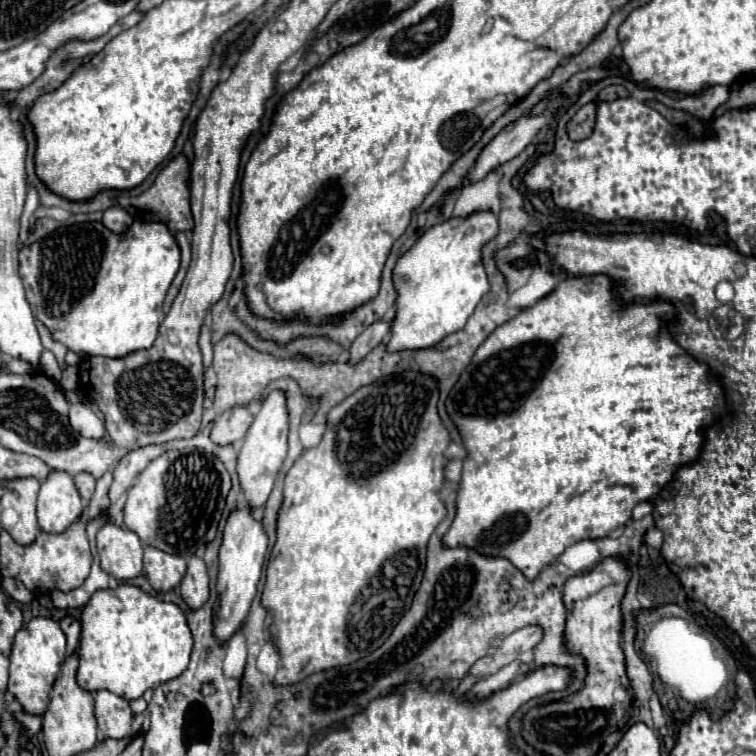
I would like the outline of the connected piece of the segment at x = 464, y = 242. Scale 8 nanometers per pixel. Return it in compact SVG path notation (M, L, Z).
M477 211L469 217L453 217L445 223L431 227L399 261L395 267L395 289L399 291L397 297L397 315L393 319L393 335L387 343L387 351L401 351L401 349L419 349L419 347L433 347L445 335L461 331L467 319L473 315L475 307L491 291L489 277L485 273L485 265L481 261L481 249L495 239L499 233L499 217L493 211Z

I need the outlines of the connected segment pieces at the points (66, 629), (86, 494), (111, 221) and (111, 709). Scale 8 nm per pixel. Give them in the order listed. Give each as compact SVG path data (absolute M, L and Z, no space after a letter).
M63 617L61 621L59 621L59 625L61 625L61 629L63 629L63 633L67 635L67 651L69 651L69 655L71 653L75 653L75 649L79 647L79 637L81 637L81 623L75 619L75 617Z
M79 473L79 475L75 475L77 491L79 491L79 495L81 495L85 501L89 501L89 499L93 497L95 481L97 481L97 479L95 479L91 473Z
M113 205L109 207L105 213L103 213L103 225L111 231L127 231L127 227L133 223L133 217L119 205Z
M95 691L93 699L95 699L97 725L105 737L121 739L131 735L133 711L123 697L111 691Z

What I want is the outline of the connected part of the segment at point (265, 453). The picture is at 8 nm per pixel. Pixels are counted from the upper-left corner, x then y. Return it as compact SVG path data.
M271 391L265 397L261 411L255 415L255 419L247 431L247 437L245 437L245 443L239 451L239 461L237 461L239 481L241 481L241 487L245 491L247 503L253 509L263 507L271 489L273 489L275 477L277 477L277 473L283 465L283 459L287 455L287 435L289 435L287 395L283 391Z

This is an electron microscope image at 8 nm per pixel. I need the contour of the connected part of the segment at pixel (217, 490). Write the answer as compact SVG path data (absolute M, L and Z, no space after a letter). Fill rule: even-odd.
M205 451L163 453L139 473L135 485L127 491L125 525L147 545L189 559L199 545L213 541L229 489L231 477L215 455Z

